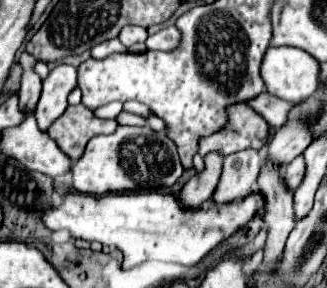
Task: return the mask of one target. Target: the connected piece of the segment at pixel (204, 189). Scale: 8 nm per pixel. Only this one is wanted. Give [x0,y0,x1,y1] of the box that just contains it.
[176,152,224,208]

